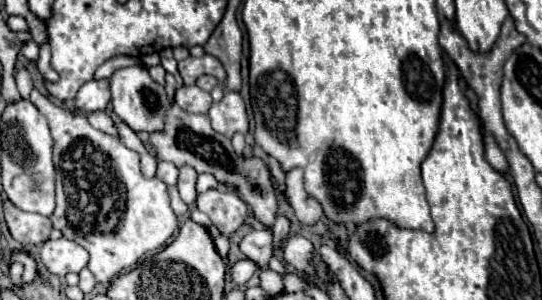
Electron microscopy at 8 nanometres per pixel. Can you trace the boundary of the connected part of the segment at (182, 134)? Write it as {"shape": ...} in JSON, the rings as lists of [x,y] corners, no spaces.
{"shape":[[[171,105],[167,109],[167,121],[163,133],[151,133],[151,147],[155,151],[157,161],[169,161],[175,167],[191,165],[197,173],[211,173],[219,183],[225,183],[235,189],[235,193],[247,203],[253,217],[265,225],[271,227],[277,215],[277,195],[271,181],[271,171],[267,163],[259,157],[245,157],[235,155],[231,139],[213,131],[211,121],[207,115],[195,115],[179,109],[179,105]]]}

